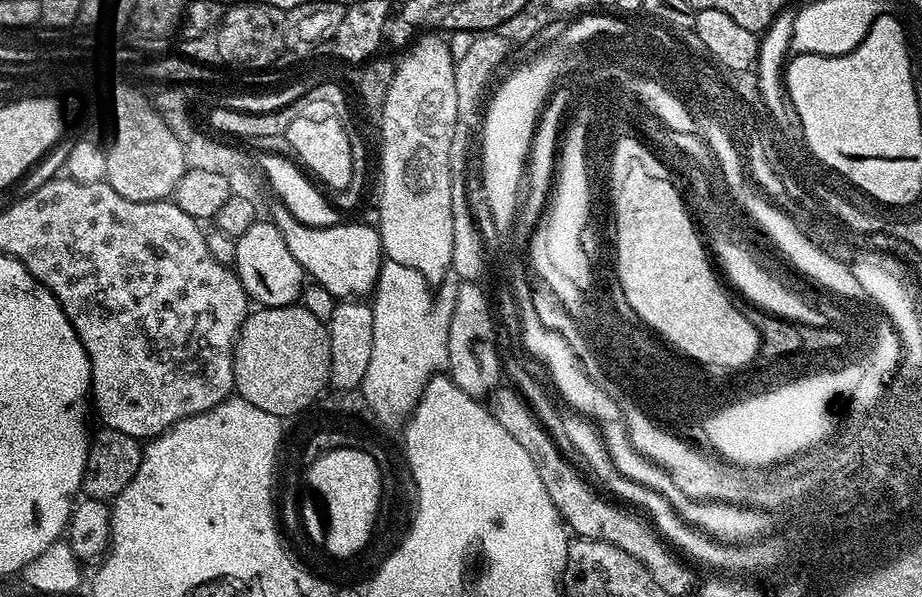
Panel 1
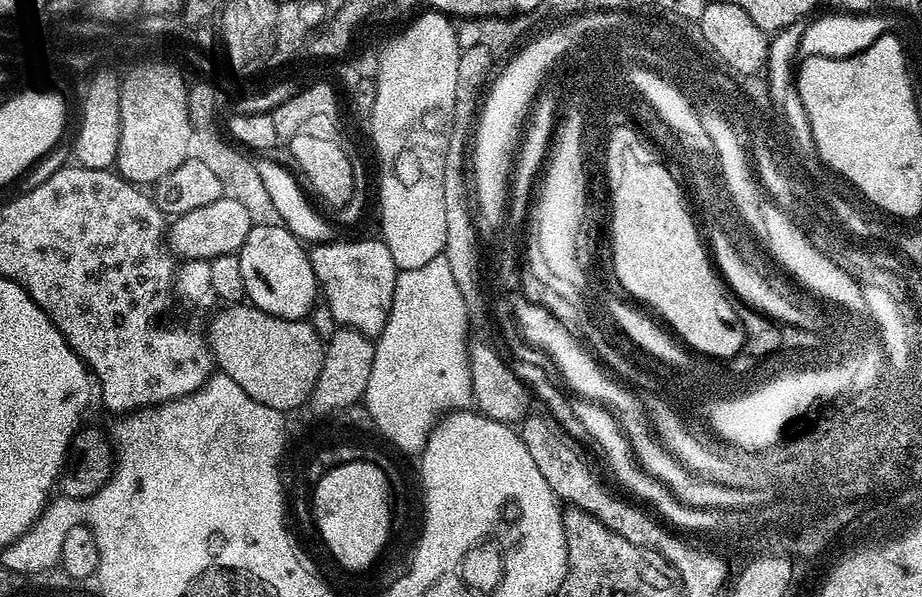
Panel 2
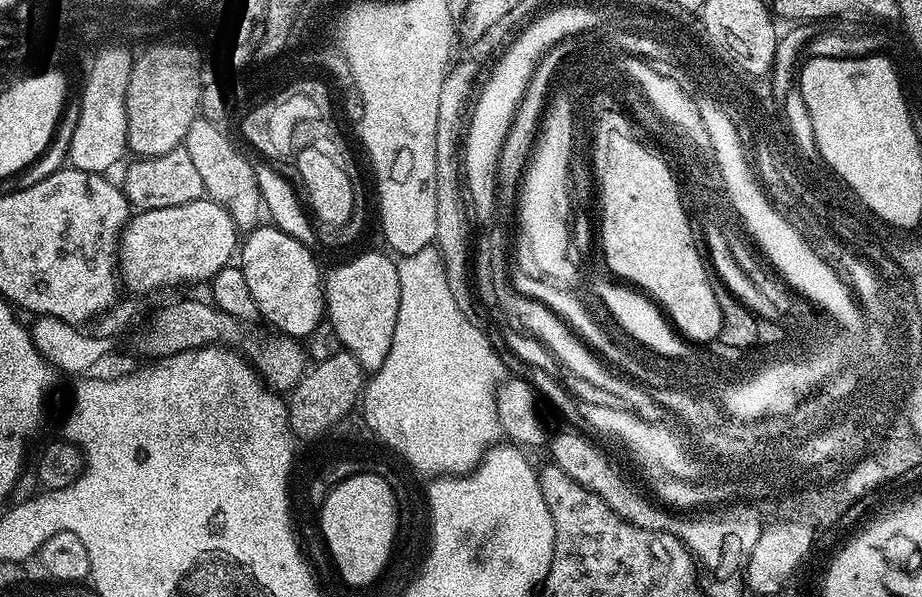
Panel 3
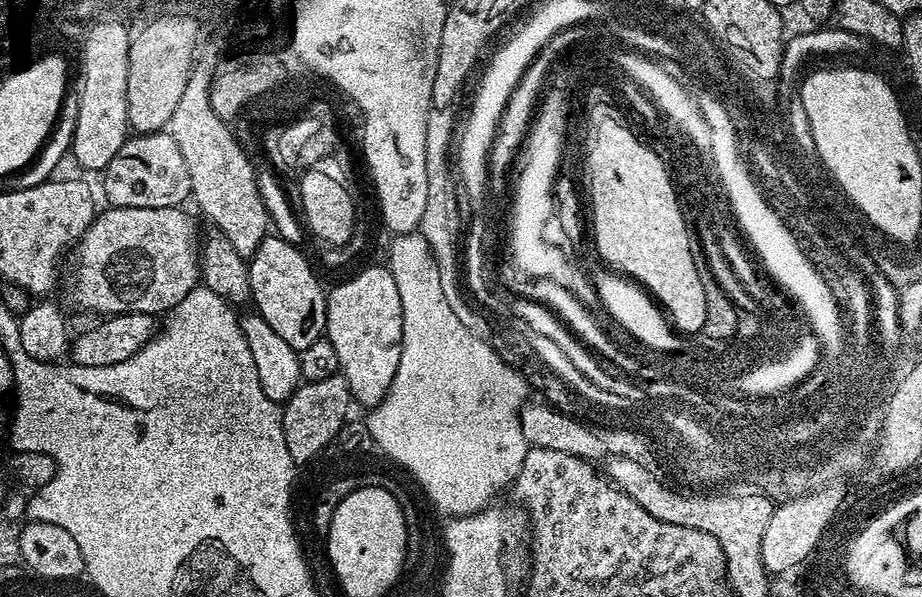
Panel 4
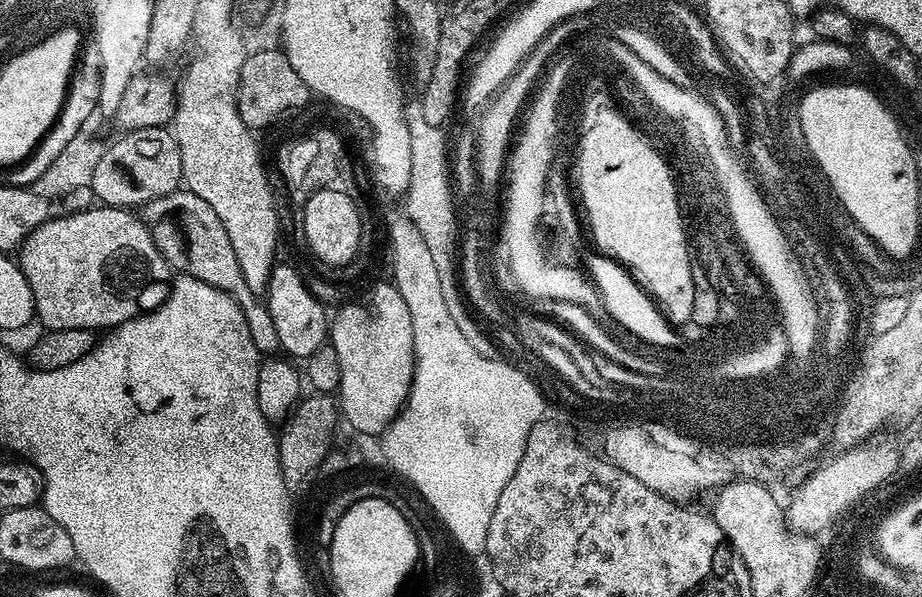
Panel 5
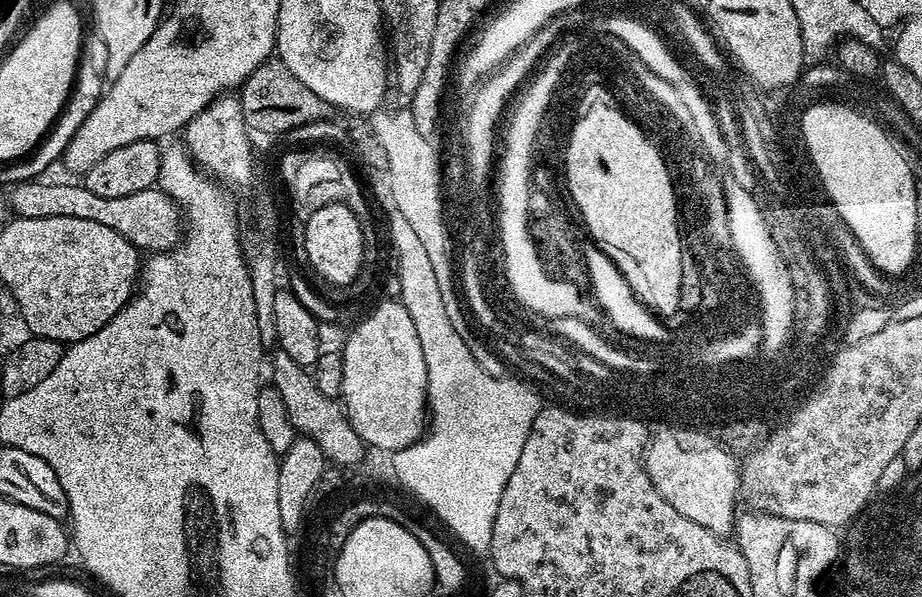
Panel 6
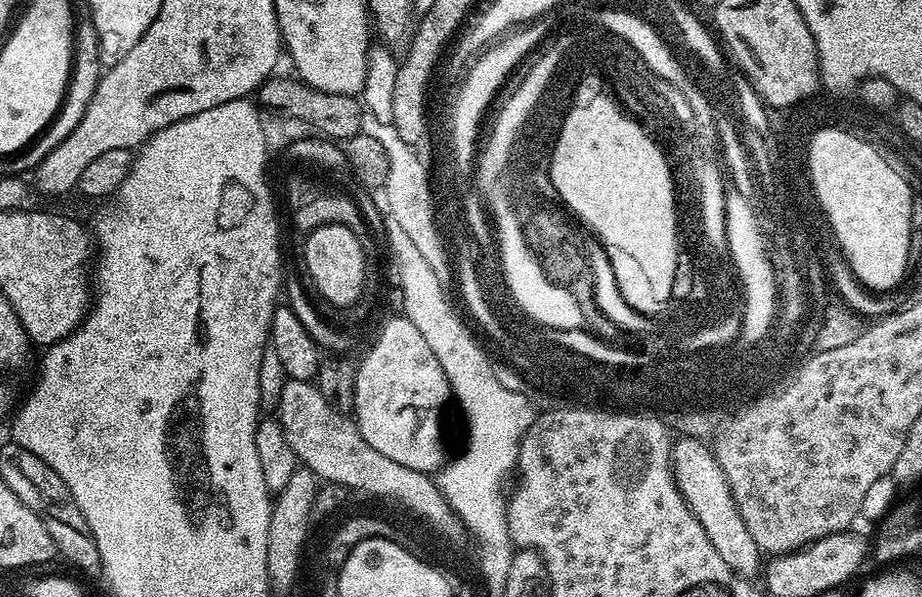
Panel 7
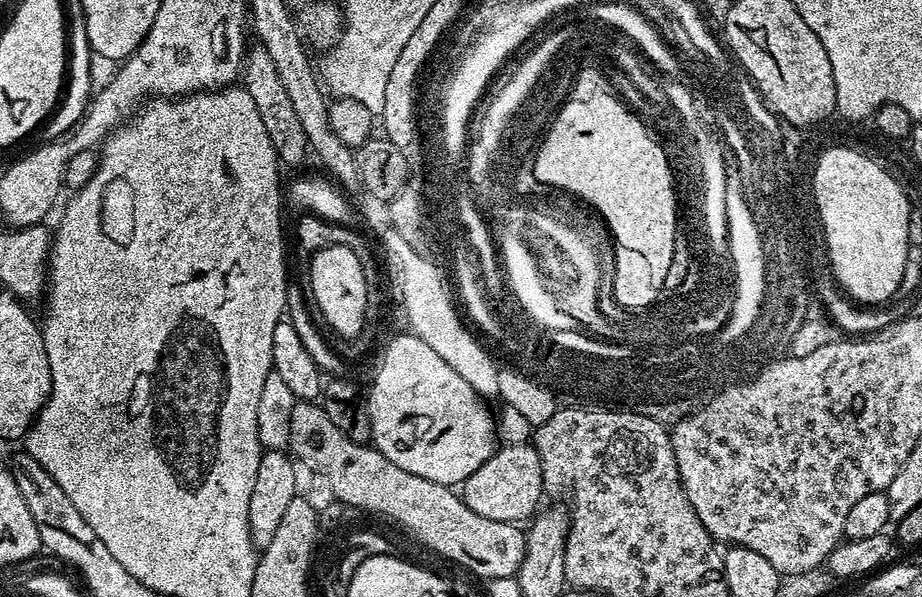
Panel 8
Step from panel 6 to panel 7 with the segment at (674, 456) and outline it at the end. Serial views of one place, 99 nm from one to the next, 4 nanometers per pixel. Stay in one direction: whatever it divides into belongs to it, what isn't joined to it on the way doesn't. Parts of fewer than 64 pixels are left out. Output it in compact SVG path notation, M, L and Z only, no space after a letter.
M700 442L680 444L676 450L676 471L673 472L676 475L676 485L682 498L690 506L694 518L702 522L706 538L710 538L714 550L722 554L722 562L726 562L726 566L730 566L730 570L734 570L740 576L759 577L762 572L760 547L754 542L750 530L746 530L746 522L734 502L723 470L712 458L713 455L706 452Z

